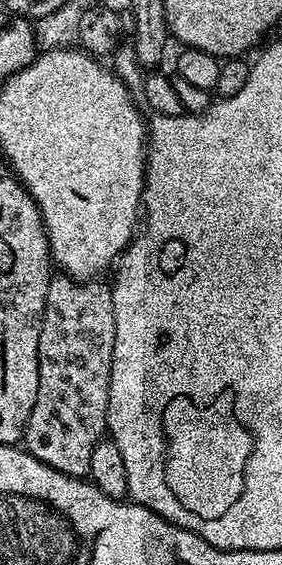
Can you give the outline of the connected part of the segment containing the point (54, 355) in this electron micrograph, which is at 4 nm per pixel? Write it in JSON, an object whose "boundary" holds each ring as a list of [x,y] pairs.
{"boundary":[[[58,273],[51,278],[48,297],[46,298],[46,308],[42,318],[42,328],[40,329],[40,345],[38,346],[38,396],[36,405],[32,405],[32,413],[26,422],[26,434],[24,436],[25,450],[30,452],[32,457],[36,457],[44,465],[56,469],[65,475],[71,475],[77,479],[89,476],[92,465],[92,449],[107,434],[106,414],[108,413],[108,393],[110,392],[110,374],[112,373],[112,357],[114,356],[114,346],[116,345],[116,313],[112,305],[112,290],[106,287],[102,281],[79,281],[70,278],[65,273]]]}

